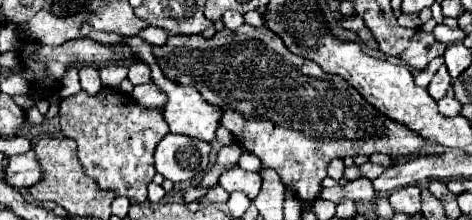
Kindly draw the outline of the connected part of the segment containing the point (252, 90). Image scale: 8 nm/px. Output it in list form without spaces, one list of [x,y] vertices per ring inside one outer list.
[[[244,24],[238,32],[226,28],[216,32],[212,40],[204,36],[170,36],[164,46],[154,46],[152,52],[160,60],[160,68],[164,70],[166,78],[178,84],[196,86],[196,90],[210,104],[220,106],[226,112],[220,124],[232,132],[242,148],[258,156],[264,168],[274,168],[284,186],[292,186],[296,196],[306,204],[318,198],[330,160],[358,154],[370,156],[374,152],[400,158],[420,150],[426,144],[424,138],[412,134],[412,130],[386,118],[374,106],[370,106],[344,78],[328,74],[316,62],[292,54],[284,46],[282,38],[266,26],[252,28]]]

